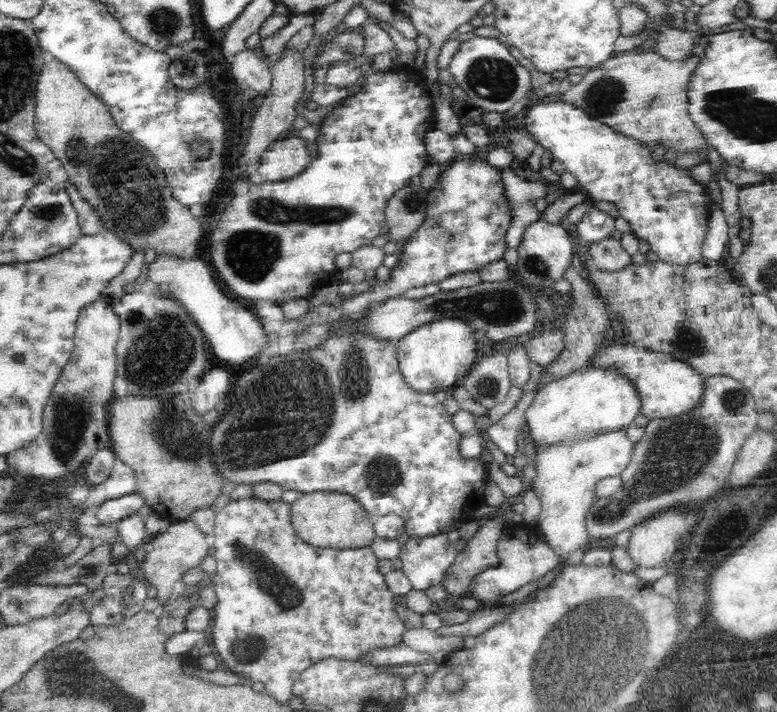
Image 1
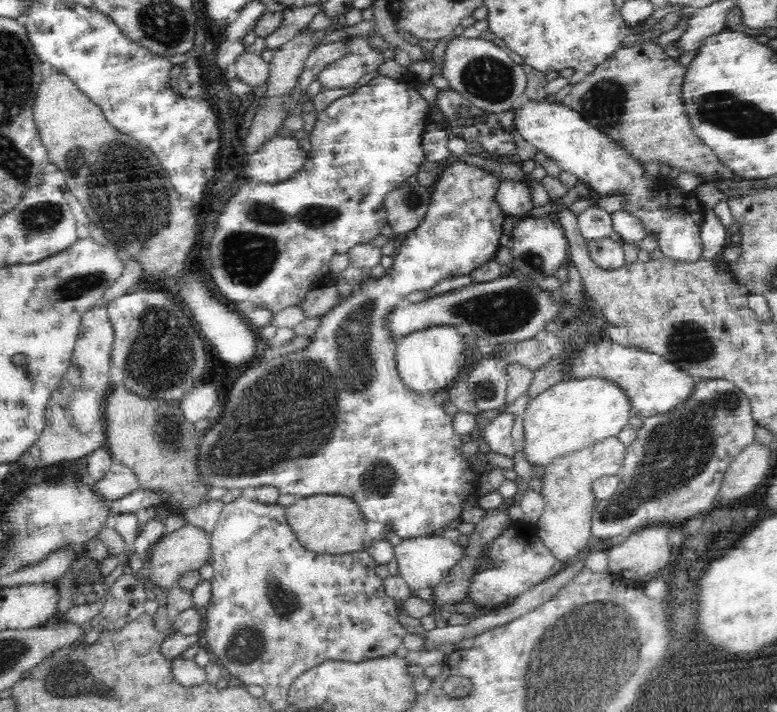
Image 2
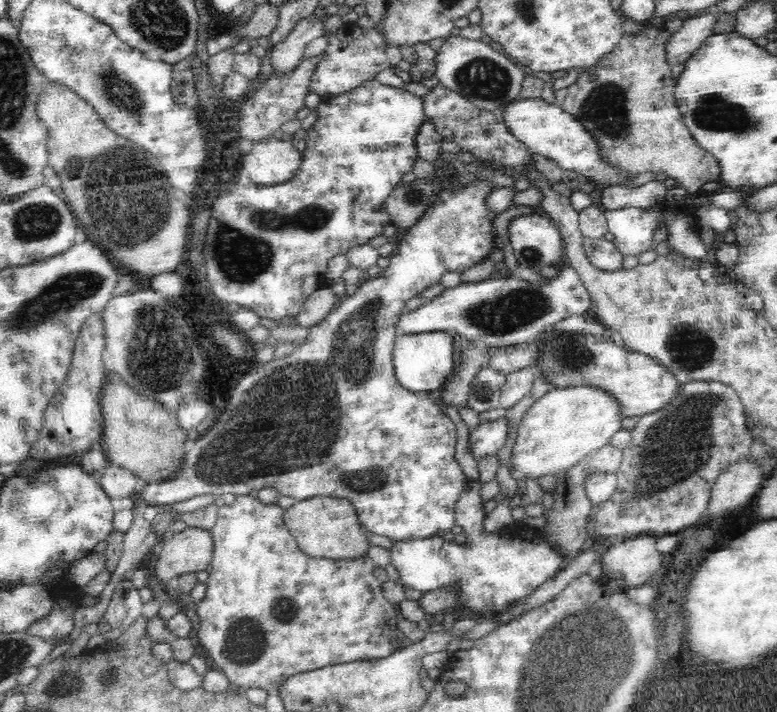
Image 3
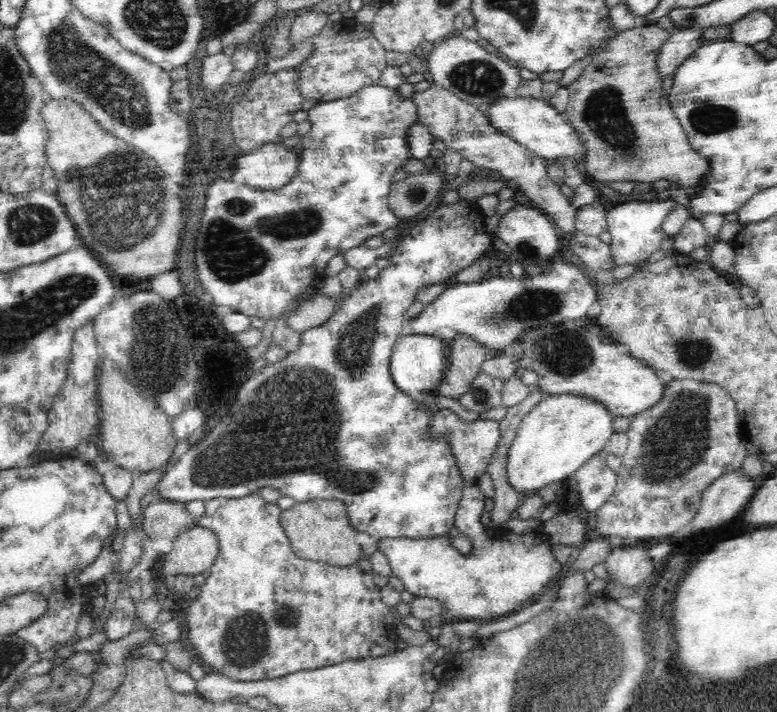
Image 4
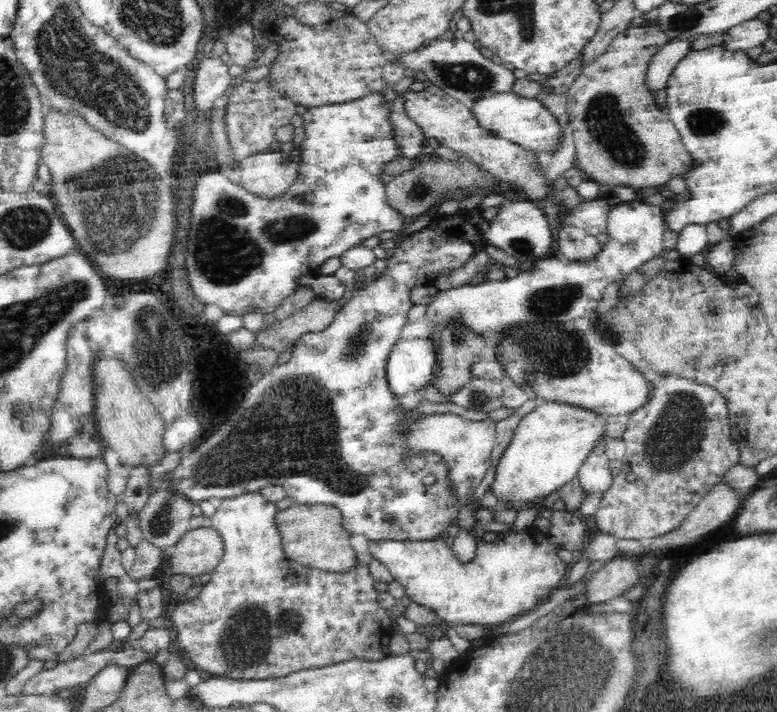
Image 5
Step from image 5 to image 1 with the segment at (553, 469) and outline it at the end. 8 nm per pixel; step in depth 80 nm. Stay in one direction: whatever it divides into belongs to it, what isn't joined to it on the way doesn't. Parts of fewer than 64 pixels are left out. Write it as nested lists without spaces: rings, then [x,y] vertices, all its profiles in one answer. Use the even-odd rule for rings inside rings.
[[[588,364],[538,389],[530,406],[526,408],[525,421],[534,444],[552,446],[552,442],[588,438],[601,431],[620,430],[633,422],[640,405],[639,391],[628,376],[620,375],[615,367]]]

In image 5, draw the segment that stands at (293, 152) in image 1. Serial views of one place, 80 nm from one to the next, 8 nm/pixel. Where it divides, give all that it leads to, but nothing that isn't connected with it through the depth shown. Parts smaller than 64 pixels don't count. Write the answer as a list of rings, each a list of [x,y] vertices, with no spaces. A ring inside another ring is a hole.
[[[261,151],[237,161],[240,186],[260,198],[284,194],[298,176],[298,162],[284,151]]]

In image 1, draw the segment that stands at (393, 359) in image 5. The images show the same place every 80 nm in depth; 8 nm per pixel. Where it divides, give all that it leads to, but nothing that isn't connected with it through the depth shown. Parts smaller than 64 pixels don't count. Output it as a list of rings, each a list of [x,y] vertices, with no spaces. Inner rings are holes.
[[[445,317],[424,323],[405,334],[397,344],[397,359],[406,385],[415,392],[435,393],[455,388],[476,362],[474,331],[468,331],[471,320]]]

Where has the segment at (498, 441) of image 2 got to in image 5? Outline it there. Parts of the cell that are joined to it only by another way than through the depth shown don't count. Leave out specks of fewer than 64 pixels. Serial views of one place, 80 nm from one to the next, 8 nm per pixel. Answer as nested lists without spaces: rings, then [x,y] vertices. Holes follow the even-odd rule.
[[[442,413],[423,415],[422,418],[411,422],[406,438],[407,450],[411,454],[420,454],[421,451],[435,451],[449,466],[451,490],[455,490],[458,498],[457,505],[462,507],[470,498],[476,488],[482,484],[490,464],[490,456],[495,445],[494,419],[472,421],[464,419],[460,415]]]

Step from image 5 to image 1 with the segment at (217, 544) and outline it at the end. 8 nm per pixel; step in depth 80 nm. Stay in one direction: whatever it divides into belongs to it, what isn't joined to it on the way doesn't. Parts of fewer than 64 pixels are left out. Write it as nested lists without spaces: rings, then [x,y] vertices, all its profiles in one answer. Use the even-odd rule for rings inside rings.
[[[178,521],[172,523],[166,534],[160,534],[152,540],[152,552],[146,554],[142,562],[144,579],[147,584],[157,588],[157,596],[160,606],[182,585],[181,578],[186,570],[200,566],[204,557],[210,550],[211,537],[203,533],[200,528],[191,521]]]

